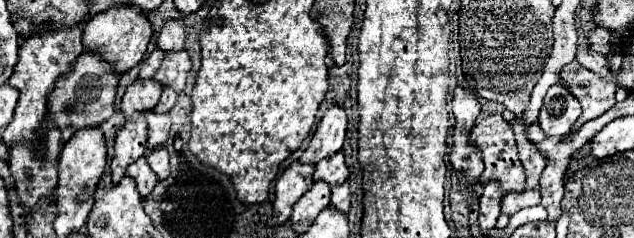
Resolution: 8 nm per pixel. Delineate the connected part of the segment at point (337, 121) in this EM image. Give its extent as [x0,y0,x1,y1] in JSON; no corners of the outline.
[299,107,347,165]

